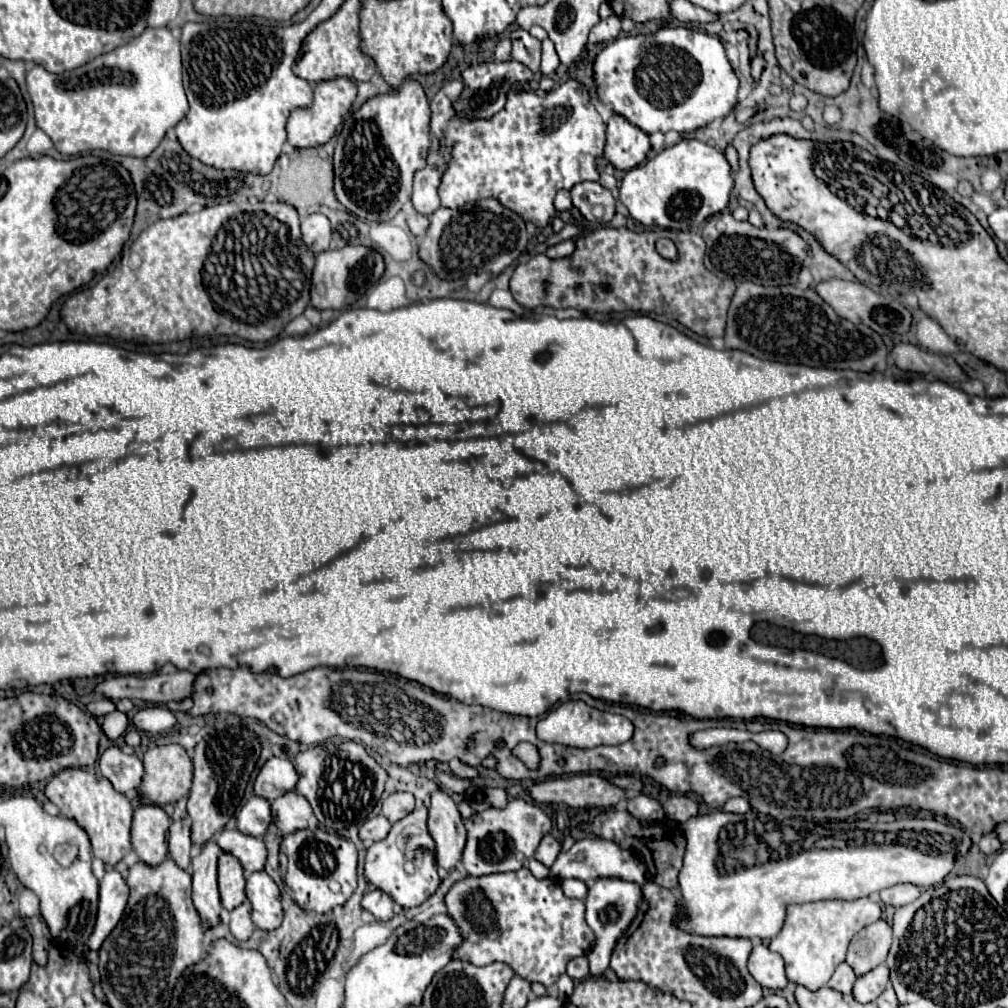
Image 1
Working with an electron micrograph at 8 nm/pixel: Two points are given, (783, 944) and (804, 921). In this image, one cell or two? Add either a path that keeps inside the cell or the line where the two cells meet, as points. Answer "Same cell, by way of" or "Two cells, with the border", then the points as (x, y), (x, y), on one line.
Same cell, by way of (798, 936)

